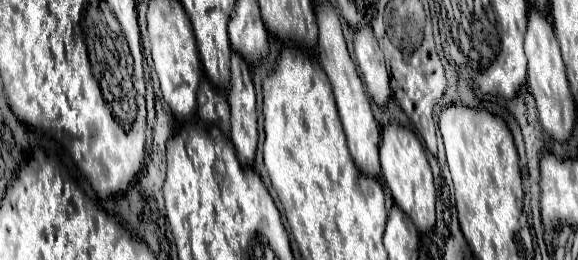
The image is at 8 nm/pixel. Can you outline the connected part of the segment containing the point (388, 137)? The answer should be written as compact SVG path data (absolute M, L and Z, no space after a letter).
M391 122L381 130L379 142L379 156L381 156L381 174L387 182L393 200L401 210L415 222L419 232L429 232L435 224L435 184L431 166L427 162L425 150L411 128L403 128L399 122Z

